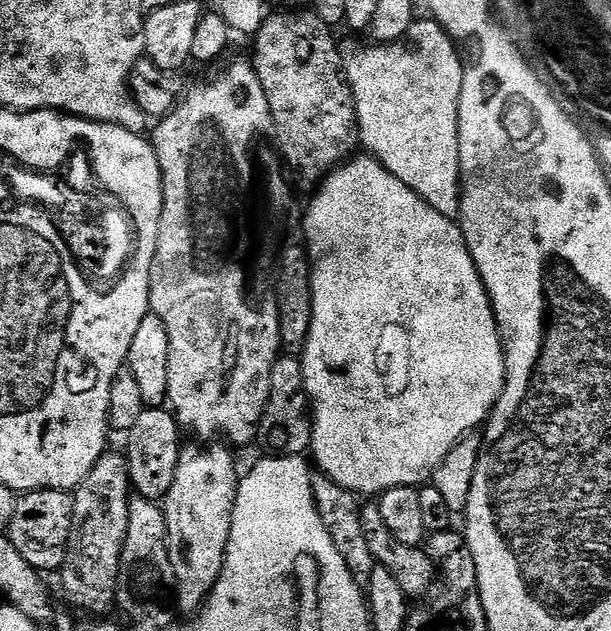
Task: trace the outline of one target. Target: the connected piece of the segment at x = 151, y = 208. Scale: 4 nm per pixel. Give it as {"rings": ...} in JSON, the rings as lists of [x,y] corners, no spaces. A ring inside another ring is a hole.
{"rings":[[[75,116],[75,134],[78,141],[89,143],[89,156],[87,156],[88,163],[93,164],[96,170],[113,170],[113,186],[125,186],[125,200],[131,202],[133,206],[133,213],[135,216],[143,216],[145,220],[145,232],[151,232],[153,237],[157,240],[159,238],[159,222],[163,214],[163,186],[161,185],[161,167],[157,162],[157,156],[153,153],[150,141],[144,135],[136,132],[128,132],[125,128],[118,128],[115,124],[95,124],[92,120],[82,120],[80,116]]]}

